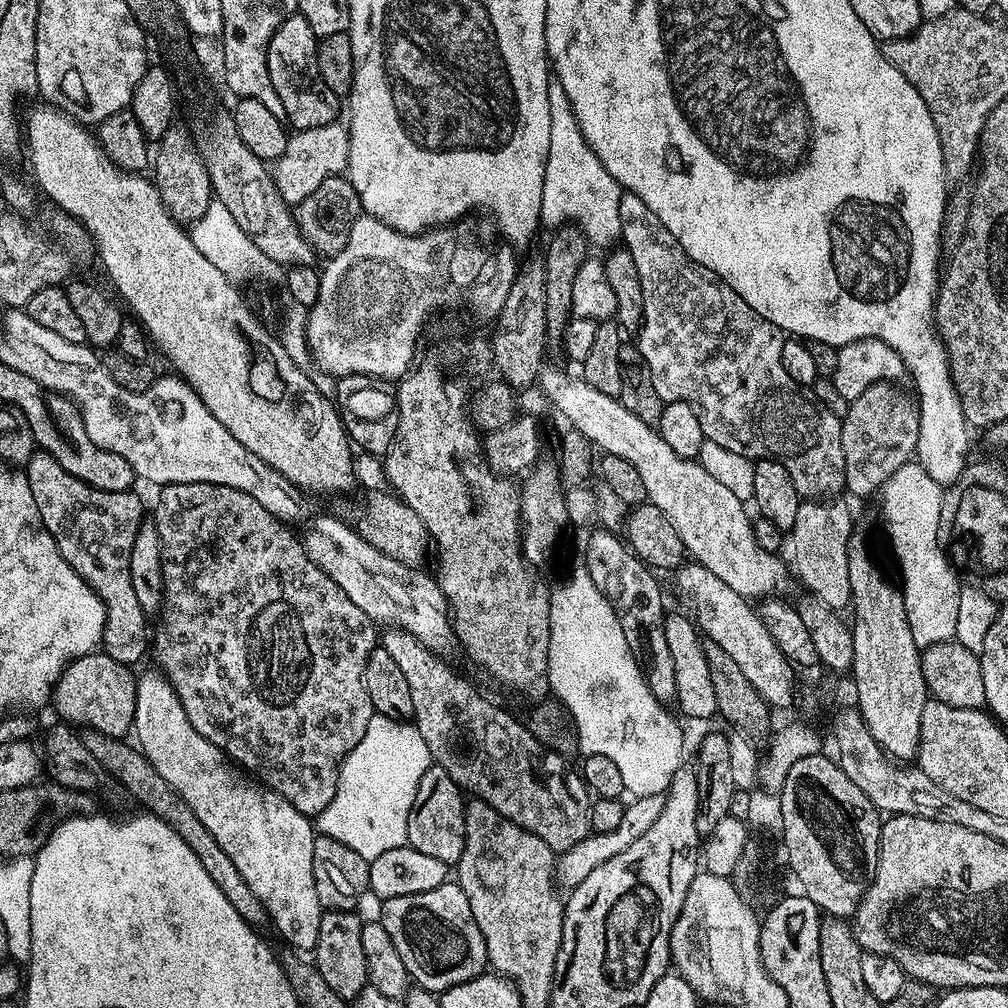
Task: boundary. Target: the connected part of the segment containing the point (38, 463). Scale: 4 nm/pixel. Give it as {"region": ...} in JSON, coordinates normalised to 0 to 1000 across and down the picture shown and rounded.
{"region":[[[43,446],[33,448],[28,455],[26,471],[38,510],[42,510],[42,518],[46,526],[50,526],[62,554],[69,558],[71,564],[93,584],[103,599],[102,646],[119,659],[135,661],[147,643],[149,647],[149,612],[141,605],[129,578],[129,546],[133,546],[133,536],[145,516],[142,498],[124,486],[106,488],[89,483],[62,466],[58,457]]]}

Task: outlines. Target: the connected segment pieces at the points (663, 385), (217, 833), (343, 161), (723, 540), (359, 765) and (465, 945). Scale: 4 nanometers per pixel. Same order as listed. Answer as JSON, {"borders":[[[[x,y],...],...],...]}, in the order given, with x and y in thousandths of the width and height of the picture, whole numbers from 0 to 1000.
{"borders":[[[[616,189],[615,192],[615,233],[618,245],[623,248],[632,265],[633,279],[637,286],[637,300],[639,301],[633,325],[635,334],[630,334],[629,340],[635,346],[637,355],[645,367],[645,379],[649,379],[649,387],[653,387],[653,395],[657,395],[660,401],[668,401],[674,397],[681,399],[685,403],[685,407],[688,407],[688,411],[692,411],[692,419],[696,419],[696,431],[699,437],[712,438],[712,442],[720,442],[720,446],[728,446],[728,450],[736,450],[747,458],[751,456],[774,457],[776,462],[780,462],[784,474],[788,474],[788,482],[794,487],[795,493],[804,494],[813,490],[825,490],[828,489],[825,488],[828,484],[836,485],[837,455],[835,454],[834,414],[823,411],[823,407],[819,407],[819,403],[811,401],[805,392],[797,393],[794,390],[797,389],[795,382],[790,381],[788,375],[784,375],[784,371],[780,371],[774,354],[774,348],[780,336],[779,330],[775,329],[772,323],[768,323],[768,319],[756,315],[756,312],[752,312],[752,308],[740,304],[740,300],[736,300],[736,296],[732,296],[732,292],[728,292],[728,288],[724,284],[720,284],[720,280],[716,280],[716,276],[712,276],[712,272],[700,268],[700,264],[686,258],[681,252],[681,248],[677,248],[677,244],[669,236],[669,232],[665,232],[665,228],[661,228],[661,224],[657,224],[657,220],[653,220],[653,212],[649,212],[649,208],[645,208],[645,204],[641,204],[641,200],[637,200],[637,196],[633,196],[627,190]]],[[[158,665],[138,668],[135,676],[135,703],[131,713],[134,737],[148,756],[169,776],[169,780],[196,808],[196,815],[204,818],[204,823],[212,827],[216,839],[224,843],[224,848],[232,855],[244,877],[252,883],[253,890],[266,904],[269,920],[286,937],[299,937],[306,942],[313,941],[316,929],[316,913],[319,898],[315,891],[312,871],[312,835],[314,826],[307,811],[300,809],[284,792],[280,792],[270,782],[264,782],[243,763],[235,760],[212,736],[200,732],[196,724],[185,712],[177,688],[169,681],[167,672]]],[[[340,122],[312,125],[312,129],[291,130],[284,141],[284,149],[272,163],[272,178],[280,196],[288,204],[308,196],[325,175],[336,175],[345,166],[347,137]]],[[[544,363],[535,372],[535,383],[540,388],[541,395],[564,417],[563,421],[568,426],[575,428],[584,437],[586,441],[596,449],[619,454],[633,466],[634,473],[641,482],[642,499],[653,502],[653,506],[657,506],[657,510],[665,514],[665,522],[673,526],[673,534],[677,534],[680,549],[689,559],[700,562],[704,569],[716,573],[716,577],[720,577],[720,581],[724,581],[724,585],[728,585],[728,589],[735,593],[754,591],[757,587],[766,587],[769,583],[781,581],[784,571],[782,562],[773,551],[756,546],[752,542],[746,525],[747,513],[742,512],[741,506],[738,505],[741,504],[739,497],[733,496],[722,483],[714,481],[702,467],[696,466],[693,458],[669,450],[669,446],[661,442],[661,438],[648,422],[637,419],[633,411],[625,411],[625,407],[621,407],[621,403],[617,403],[612,394],[597,391],[597,387],[589,387],[589,383],[582,381],[574,372],[563,373],[558,366]]],[[[376,708],[369,709],[363,720],[363,728],[359,728],[359,736],[355,736],[337,757],[337,771],[331,792],[323,800],[323,804],[313,811],[312,817],[316,828],[326,829],[342,837],[366,855],[375,851],[375,847],[383,847],[383,843],[402,840],[405,836],[405,813],[411,788],[415,784],[419,768],[423,768],[429,757],[427,744],[423,736],[419,736],[419,728],[412,717],[388,714]]],[[[442,875],[419,887],[403,887],[399,891],[387,891],[380,894],[376,917],[391,934],[391,938],[395,941],[395,947],[399,949],[399,955],[403,957],[406,969],[424,984],[434,986],[441,984],[446,978],[454,978],[458,974],[468,972],[471,968],[481,967],[485,959],[484,943],[482,935],[478,931],[478,923],[474,923],[474,915],[470,915],[466,895],[455,876]]]]}

